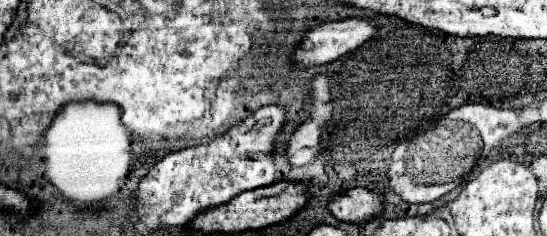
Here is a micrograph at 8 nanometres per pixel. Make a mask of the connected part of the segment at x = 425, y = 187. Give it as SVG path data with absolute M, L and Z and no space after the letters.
M391 178L391 188L409 204L423 204L437 200L437 194L445 196L445 190L455 190L463 184L465 178L457 178L457 182L445 182L451 186L433 186L433 182L413 182L413 178Z

